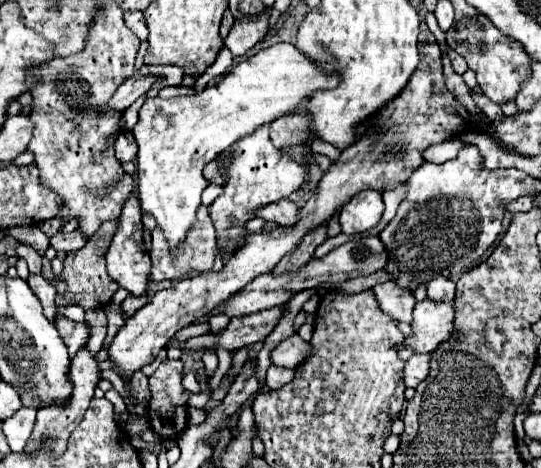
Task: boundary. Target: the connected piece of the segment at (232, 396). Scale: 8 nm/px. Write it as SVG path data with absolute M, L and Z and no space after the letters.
M251 362L251 366L245 366L245 370L235 378L235 382L231 384L225 400L223 400L223 410L227 416L235 414L241 404L245 404L255 392L259 392L261 386L255 380L255 364Z

